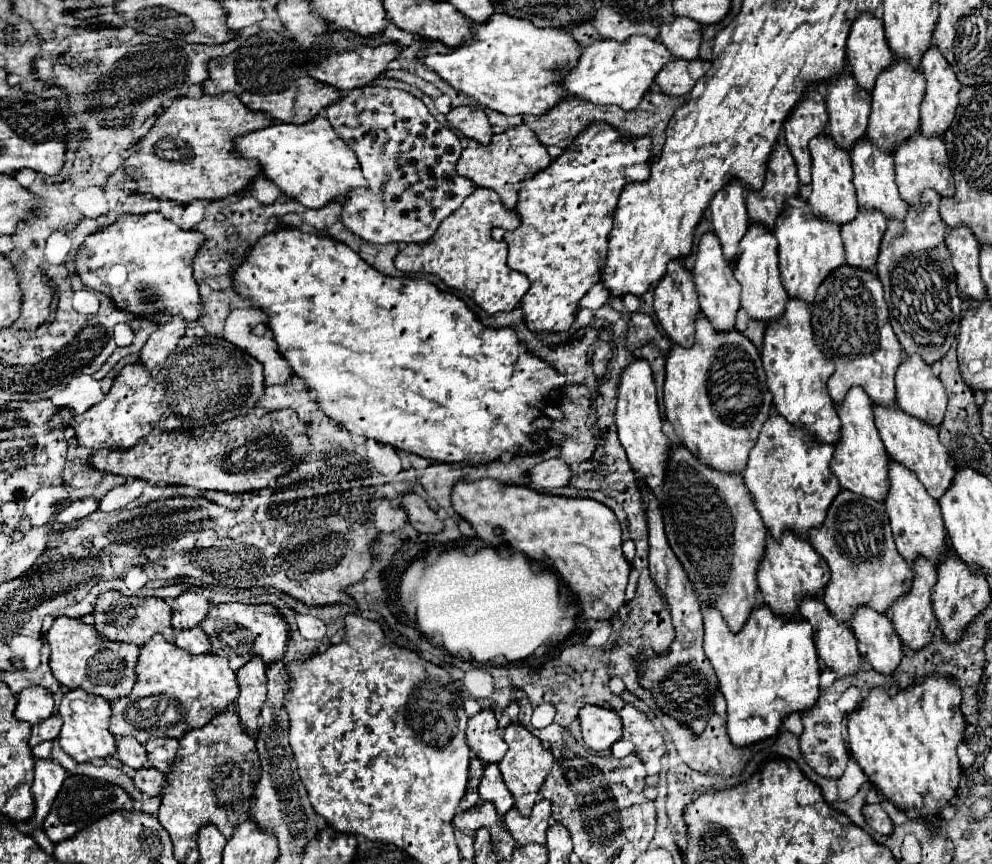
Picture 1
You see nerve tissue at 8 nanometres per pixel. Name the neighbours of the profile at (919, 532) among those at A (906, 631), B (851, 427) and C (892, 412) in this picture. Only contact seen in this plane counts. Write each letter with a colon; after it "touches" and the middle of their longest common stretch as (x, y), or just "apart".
A: touches (925, 560)
B: touches (888, 481)
C: touches (916, 477)

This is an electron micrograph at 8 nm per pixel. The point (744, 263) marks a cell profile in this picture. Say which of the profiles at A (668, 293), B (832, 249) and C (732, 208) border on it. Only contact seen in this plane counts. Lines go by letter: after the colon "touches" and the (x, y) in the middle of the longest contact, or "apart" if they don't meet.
A: apart
B: touches (778, 265)
C: touches (739, 243)

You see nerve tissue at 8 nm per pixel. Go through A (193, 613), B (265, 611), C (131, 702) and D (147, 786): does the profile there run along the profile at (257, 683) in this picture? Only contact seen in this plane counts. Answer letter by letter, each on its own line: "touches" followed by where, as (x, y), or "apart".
A: apart
B: touches (250, 660)
C: touches (238, 686)
D: apart

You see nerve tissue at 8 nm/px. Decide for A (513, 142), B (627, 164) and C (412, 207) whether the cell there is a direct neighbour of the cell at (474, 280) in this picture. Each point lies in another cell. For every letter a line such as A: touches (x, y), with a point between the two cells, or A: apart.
A: touches (498, 195)
B: touches (507, 252)
C: touches (442, 221)

